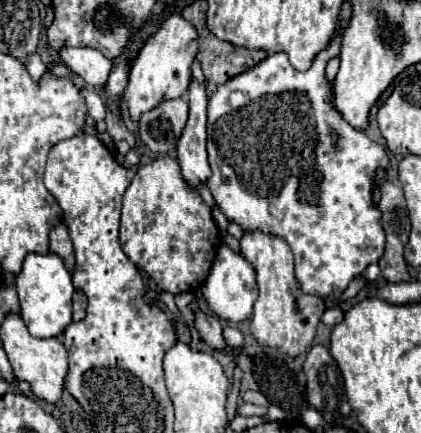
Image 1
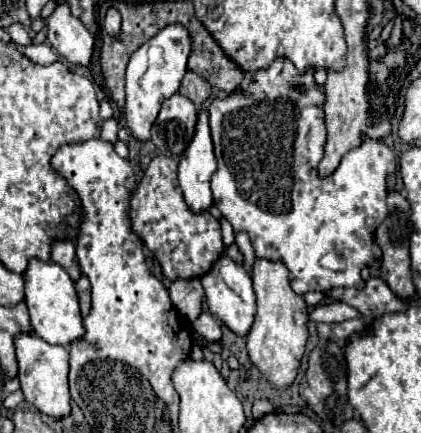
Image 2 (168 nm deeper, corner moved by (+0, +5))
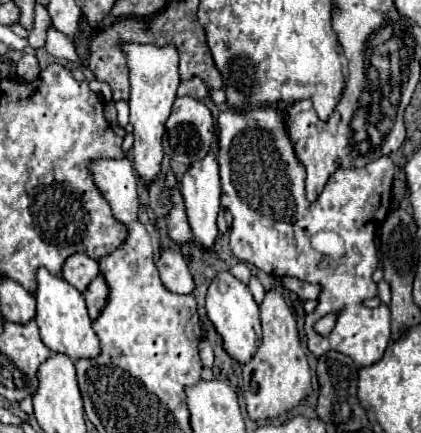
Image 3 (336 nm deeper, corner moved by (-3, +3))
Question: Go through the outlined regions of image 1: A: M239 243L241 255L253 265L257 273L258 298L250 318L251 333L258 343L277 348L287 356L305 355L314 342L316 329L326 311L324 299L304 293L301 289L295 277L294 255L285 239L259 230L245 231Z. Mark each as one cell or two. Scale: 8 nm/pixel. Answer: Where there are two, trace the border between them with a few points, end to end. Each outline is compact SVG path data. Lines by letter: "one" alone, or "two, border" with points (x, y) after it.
A: one

